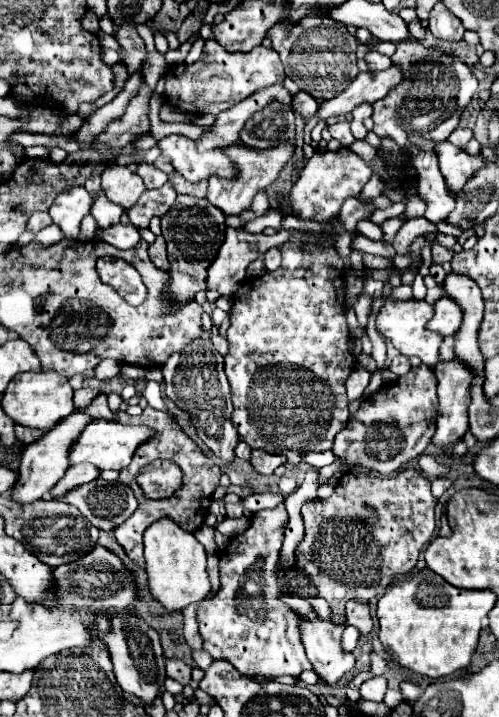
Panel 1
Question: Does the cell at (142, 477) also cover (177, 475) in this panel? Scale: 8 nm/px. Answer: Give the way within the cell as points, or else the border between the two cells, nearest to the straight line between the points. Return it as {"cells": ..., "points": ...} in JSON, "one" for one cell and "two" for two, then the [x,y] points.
{"cells":"one","points":[[159,476]]}

